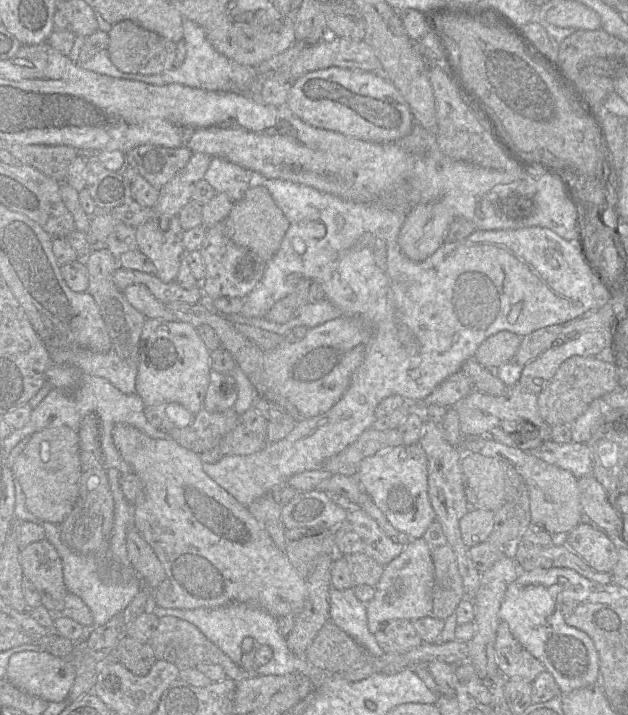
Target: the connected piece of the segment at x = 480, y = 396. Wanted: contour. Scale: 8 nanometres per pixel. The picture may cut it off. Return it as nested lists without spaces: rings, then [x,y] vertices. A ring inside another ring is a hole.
[[[517,383],[509,386],[508,392],[503,396],[493,396],[473,390],[454,405],[460,420],[460,430],[465,438],[488,436],[495,427],[500,427],[512,439],[513,446],[523,451],[535,449],[544,442],[543,433],[530,419],[541,419],[538,407],[538,395],[524,390]]]

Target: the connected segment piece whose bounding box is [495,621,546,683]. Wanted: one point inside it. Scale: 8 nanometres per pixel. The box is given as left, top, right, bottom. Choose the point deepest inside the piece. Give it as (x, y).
(515, 661)

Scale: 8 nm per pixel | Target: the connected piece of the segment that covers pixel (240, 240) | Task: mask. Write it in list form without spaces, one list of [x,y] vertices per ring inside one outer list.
[[[263,186],[248,189],[243,198],[234,203],[224,224],[227,236],[231,241],[248,248],[266,263],[280,248],[288,229],[288,221],[274,202],[269,191]]]

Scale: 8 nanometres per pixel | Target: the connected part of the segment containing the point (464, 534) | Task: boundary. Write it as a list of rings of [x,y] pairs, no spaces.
[[[470,509],[459,523],[461,537],[469,548],[487,541],[494,526],[494,512],[491,510]]]

